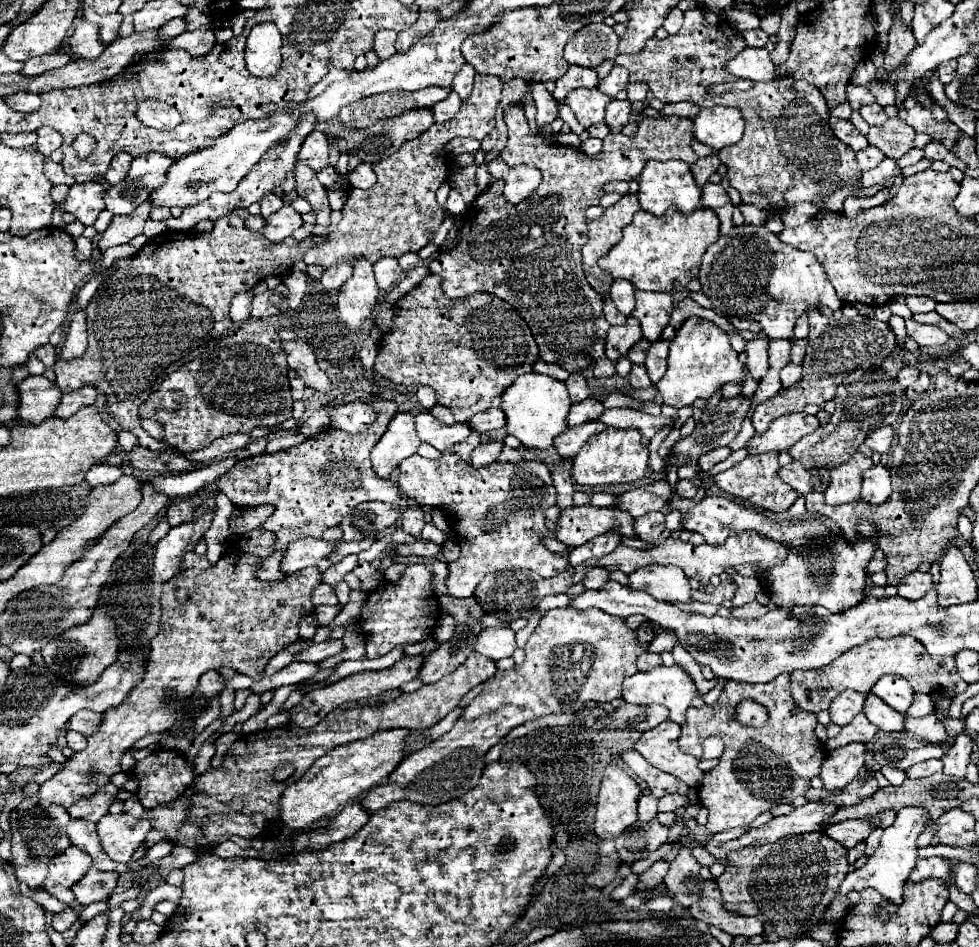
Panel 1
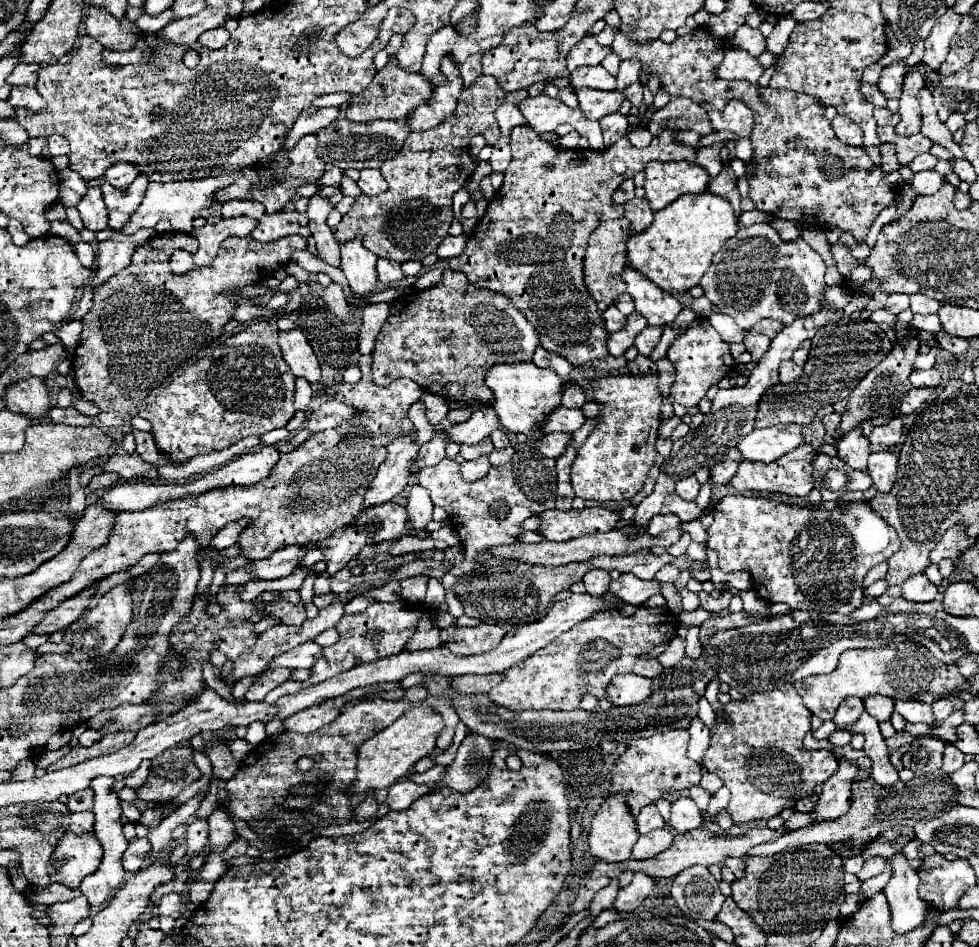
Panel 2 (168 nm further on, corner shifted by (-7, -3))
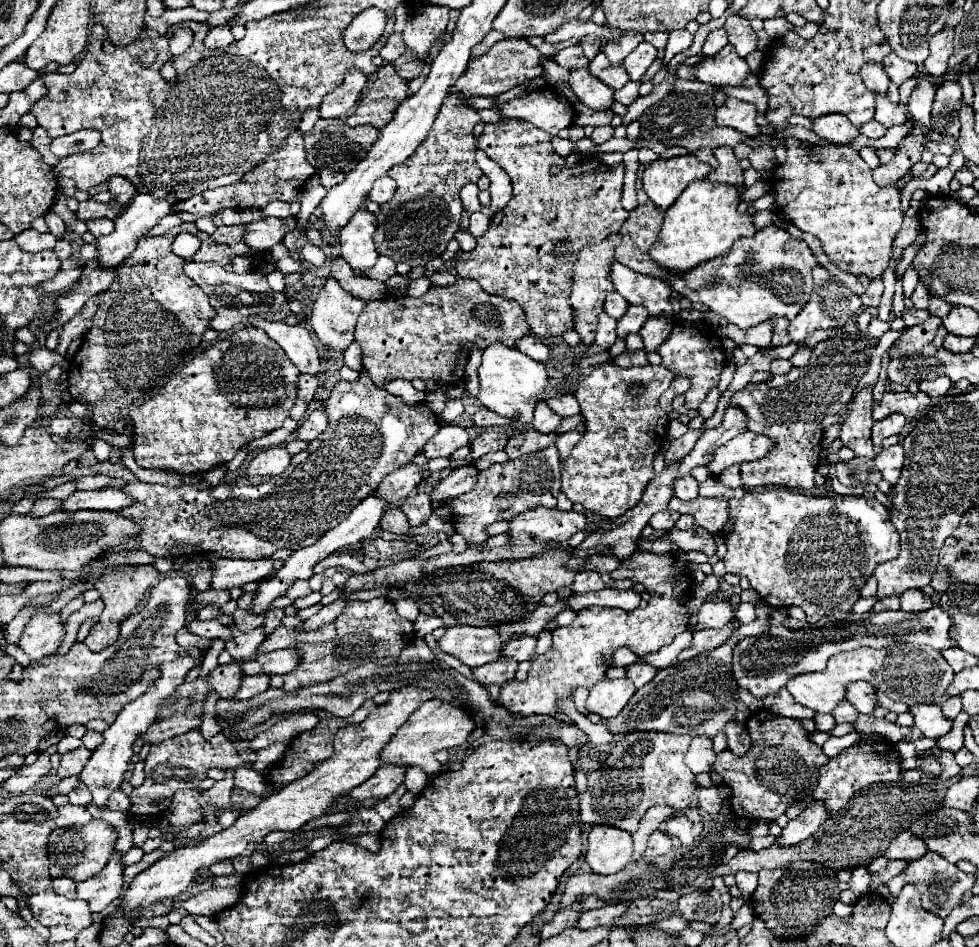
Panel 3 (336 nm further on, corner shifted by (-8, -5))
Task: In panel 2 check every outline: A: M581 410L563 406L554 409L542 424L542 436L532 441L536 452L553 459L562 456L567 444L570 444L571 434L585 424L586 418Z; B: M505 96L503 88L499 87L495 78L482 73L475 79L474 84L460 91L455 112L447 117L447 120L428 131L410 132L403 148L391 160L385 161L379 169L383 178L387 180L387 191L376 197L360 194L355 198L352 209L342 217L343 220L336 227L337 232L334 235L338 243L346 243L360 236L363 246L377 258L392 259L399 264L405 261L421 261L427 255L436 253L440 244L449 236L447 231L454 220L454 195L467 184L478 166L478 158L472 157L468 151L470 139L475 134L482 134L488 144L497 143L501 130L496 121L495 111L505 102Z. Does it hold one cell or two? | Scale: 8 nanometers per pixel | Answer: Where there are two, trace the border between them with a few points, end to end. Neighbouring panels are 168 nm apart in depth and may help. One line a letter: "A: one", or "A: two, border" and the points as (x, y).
A: two, border (543, 433), (562, 431), (570, 434)
B: one

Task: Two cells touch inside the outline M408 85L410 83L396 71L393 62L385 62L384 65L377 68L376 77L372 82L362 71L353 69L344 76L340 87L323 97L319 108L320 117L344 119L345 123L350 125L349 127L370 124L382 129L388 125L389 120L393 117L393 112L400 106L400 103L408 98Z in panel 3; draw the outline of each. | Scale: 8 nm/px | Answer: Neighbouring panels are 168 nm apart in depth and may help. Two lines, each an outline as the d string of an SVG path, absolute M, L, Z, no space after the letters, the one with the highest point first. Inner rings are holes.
M385 62L377 68L376 77L361 93L353 112L345 116L345 123L349 127L370 124L384 128L400 103L408 98L408 85L407 79L396 71L395 64Z
M356 69L348 71L342 85L323 97L319 108L320 117L344 119L353 112L358 98L370 83L362 71Z

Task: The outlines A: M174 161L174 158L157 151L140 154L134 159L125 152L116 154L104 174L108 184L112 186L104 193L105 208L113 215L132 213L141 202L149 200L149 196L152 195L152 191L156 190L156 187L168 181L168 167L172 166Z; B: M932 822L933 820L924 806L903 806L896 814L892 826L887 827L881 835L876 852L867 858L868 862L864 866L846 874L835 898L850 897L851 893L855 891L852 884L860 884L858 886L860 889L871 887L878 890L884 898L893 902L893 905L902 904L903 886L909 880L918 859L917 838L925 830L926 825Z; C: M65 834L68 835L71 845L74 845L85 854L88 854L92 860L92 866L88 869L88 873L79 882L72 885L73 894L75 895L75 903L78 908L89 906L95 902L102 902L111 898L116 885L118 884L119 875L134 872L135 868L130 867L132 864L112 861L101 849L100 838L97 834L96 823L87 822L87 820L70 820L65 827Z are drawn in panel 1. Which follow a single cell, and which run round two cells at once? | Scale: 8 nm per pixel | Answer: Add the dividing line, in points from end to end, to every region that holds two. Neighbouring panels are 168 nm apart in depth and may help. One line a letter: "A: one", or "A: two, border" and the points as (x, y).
A: two, border (133, 159), (127, 174), (121, 181), (112, 186)
B: one
C: two, border (92, 866), (101, 870), (113, 870), (119, 874)

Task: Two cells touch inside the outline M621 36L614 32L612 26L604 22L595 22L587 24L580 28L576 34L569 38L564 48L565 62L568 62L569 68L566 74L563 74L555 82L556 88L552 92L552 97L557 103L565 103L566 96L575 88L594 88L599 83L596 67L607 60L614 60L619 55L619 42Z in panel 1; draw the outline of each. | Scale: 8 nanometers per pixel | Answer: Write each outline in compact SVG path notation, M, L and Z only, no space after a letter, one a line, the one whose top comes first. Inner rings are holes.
M604 22L587 24L566 43L563 52L565 62L596 69L601 63L617 58L620 38L614 28Z
M569 65L566 74L563 74L555 82L556 88L552 97L557 103L565 103L566 96L575 88L594 88L599 83L596 69L585 69L585 67Z

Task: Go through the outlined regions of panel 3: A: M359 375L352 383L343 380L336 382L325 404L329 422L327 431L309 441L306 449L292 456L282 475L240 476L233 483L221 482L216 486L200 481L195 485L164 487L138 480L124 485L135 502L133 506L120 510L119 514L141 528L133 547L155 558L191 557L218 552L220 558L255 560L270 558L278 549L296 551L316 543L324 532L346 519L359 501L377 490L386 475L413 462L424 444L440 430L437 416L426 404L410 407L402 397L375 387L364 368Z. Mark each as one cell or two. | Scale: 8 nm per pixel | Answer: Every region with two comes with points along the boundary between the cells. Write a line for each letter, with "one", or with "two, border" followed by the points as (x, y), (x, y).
A: one

